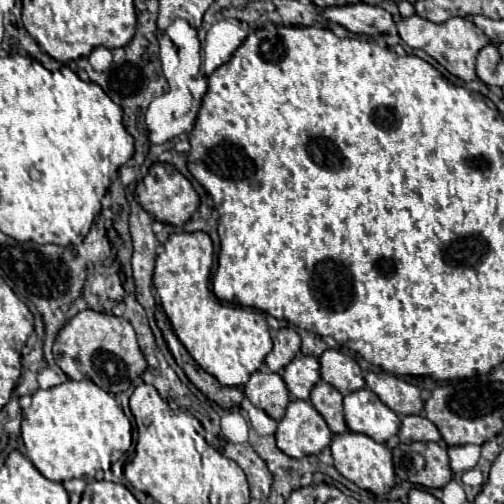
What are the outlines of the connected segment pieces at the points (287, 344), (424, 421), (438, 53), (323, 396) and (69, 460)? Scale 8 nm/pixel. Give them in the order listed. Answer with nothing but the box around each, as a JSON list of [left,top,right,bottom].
[[266,328,300,372],[398,414,440,444],[398,16,490,82],[310,380,348,434],[22,380,132,482]]

